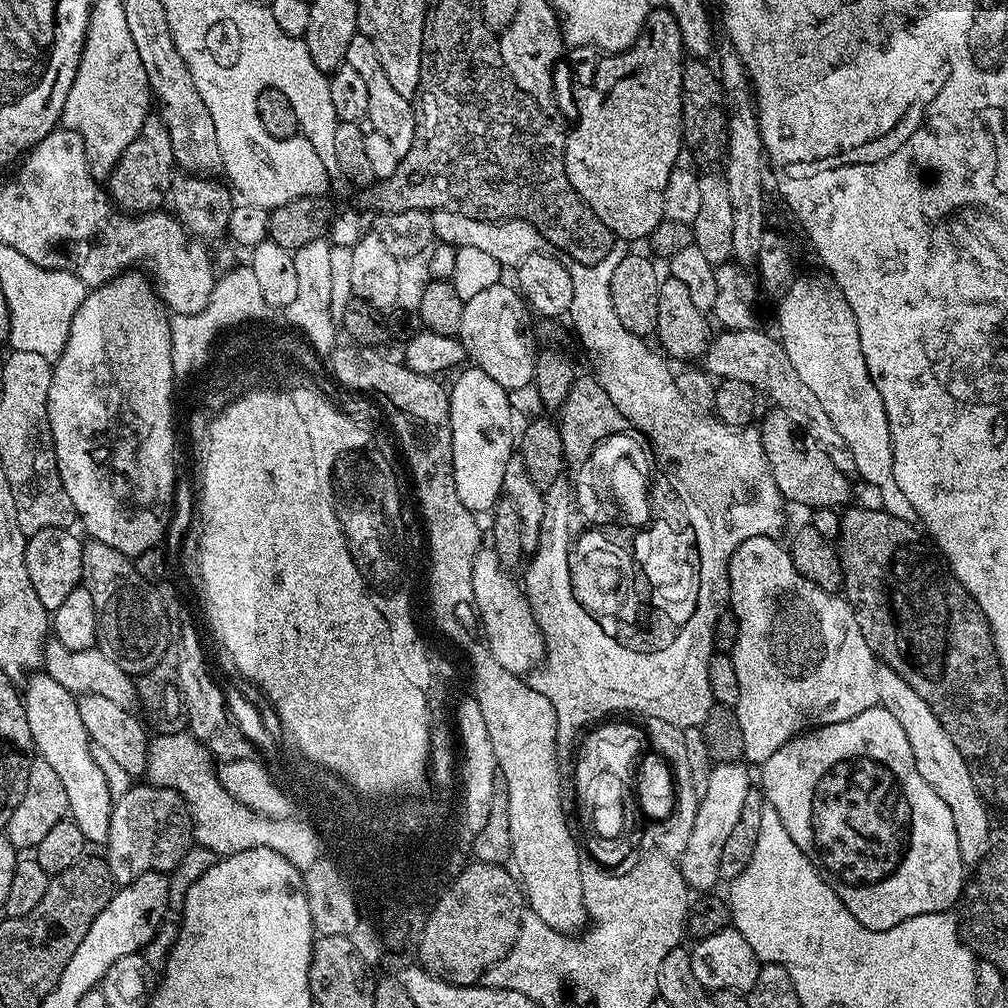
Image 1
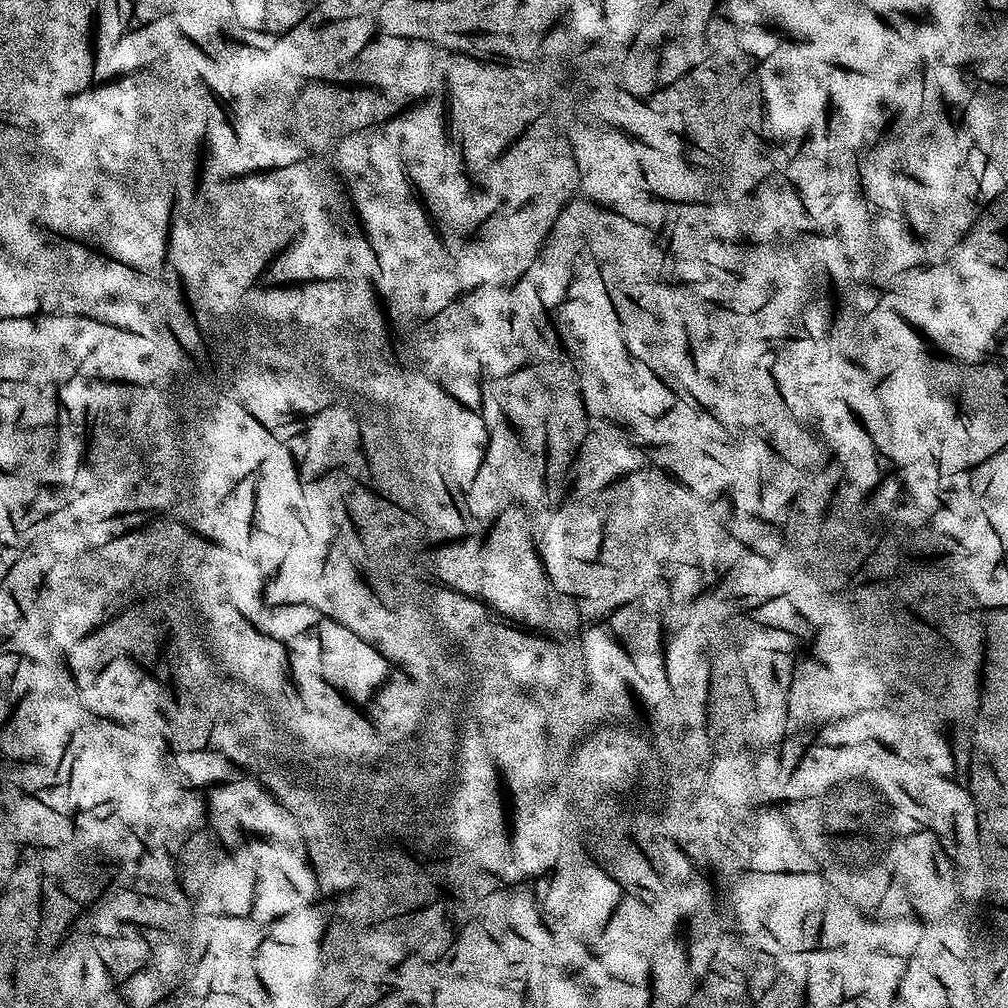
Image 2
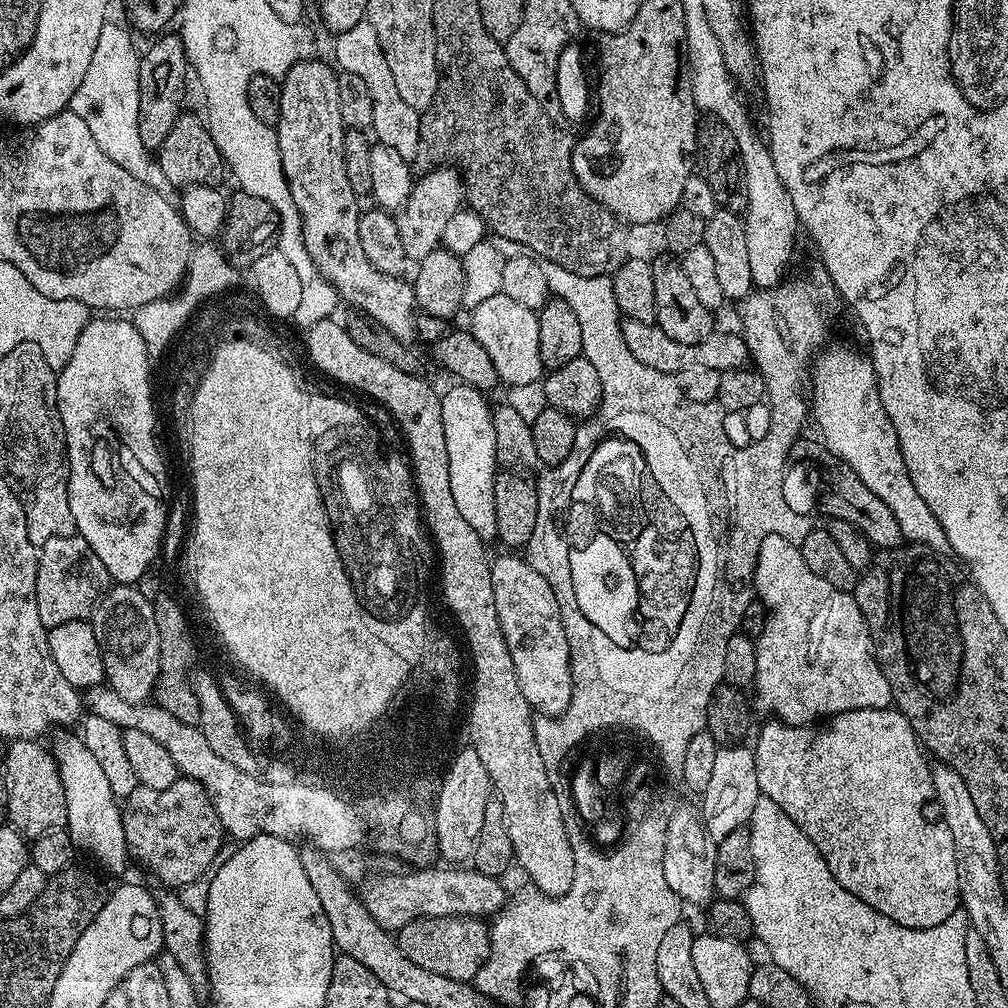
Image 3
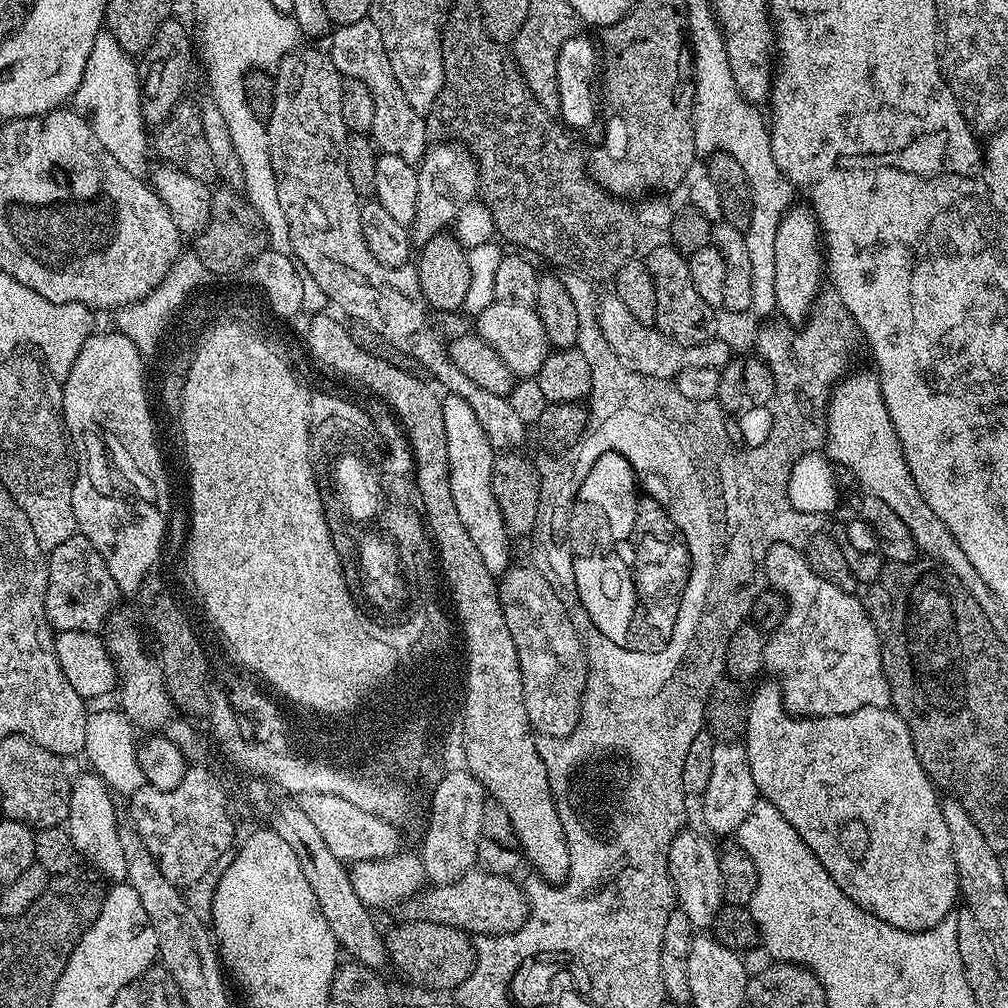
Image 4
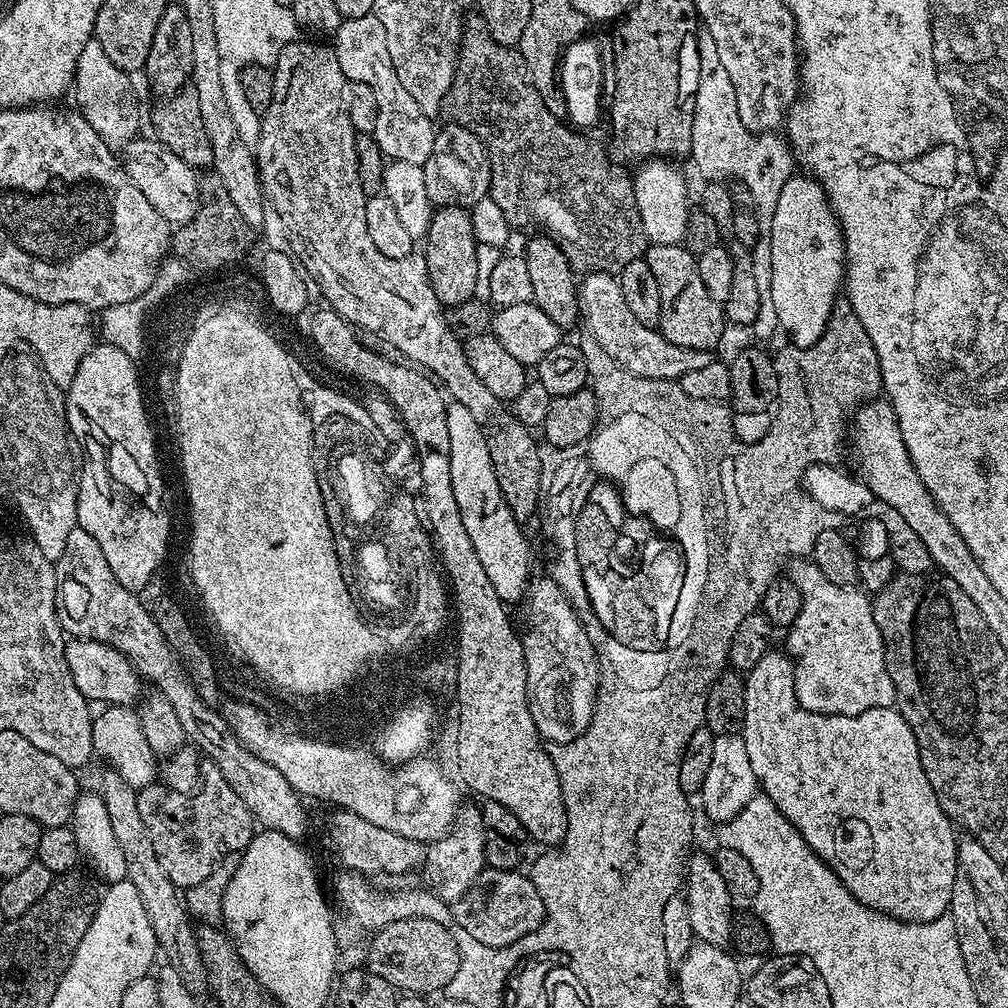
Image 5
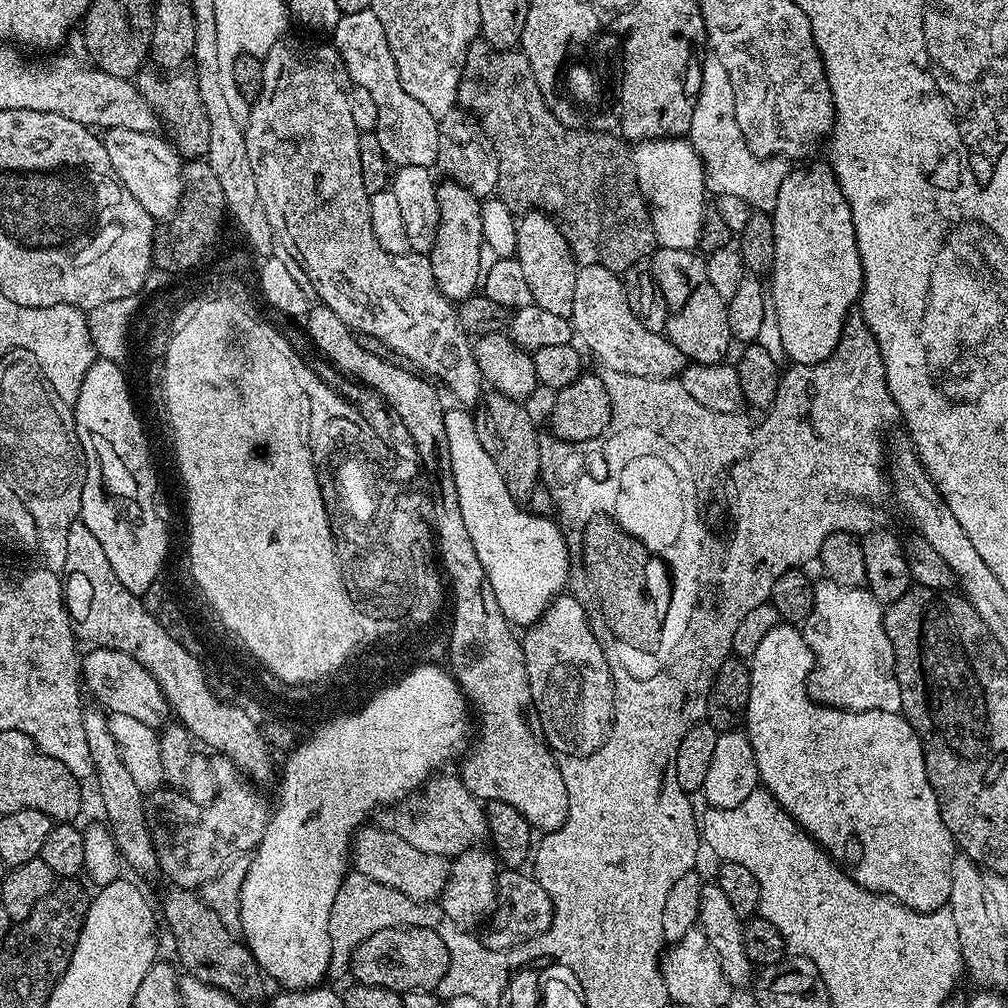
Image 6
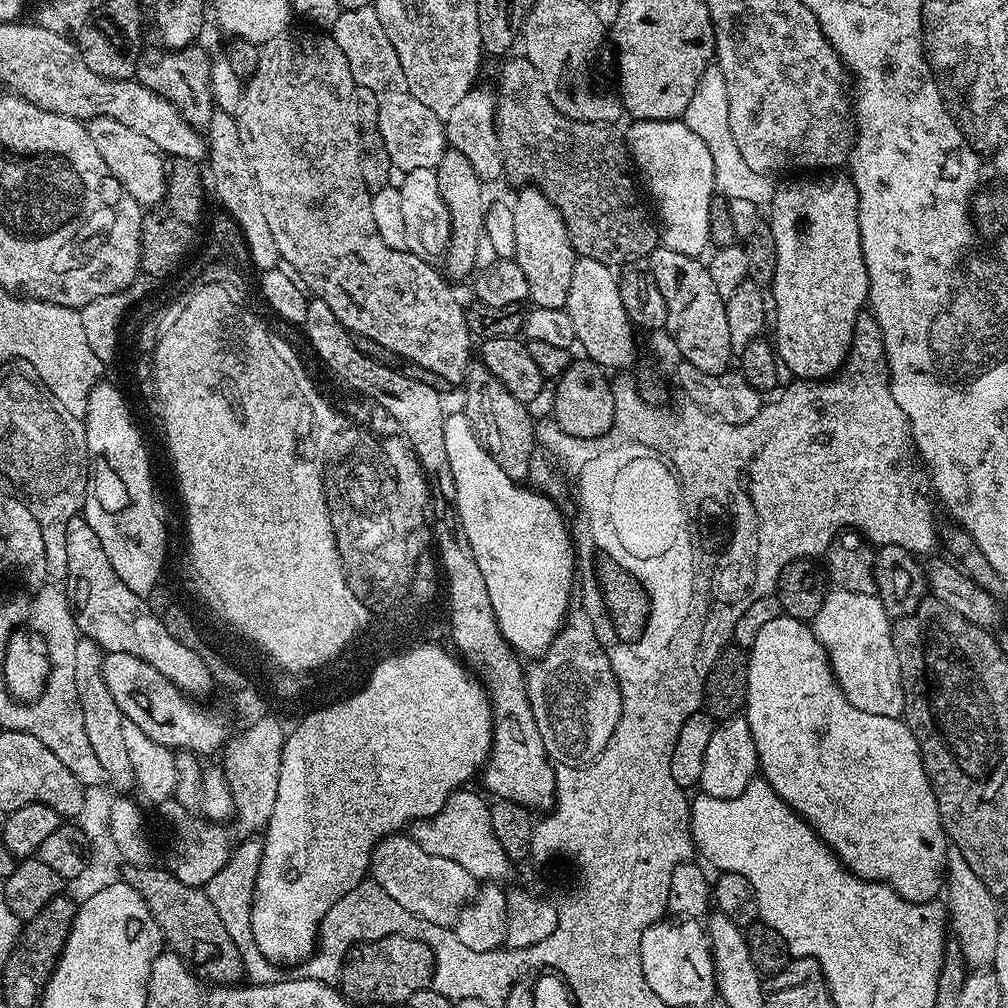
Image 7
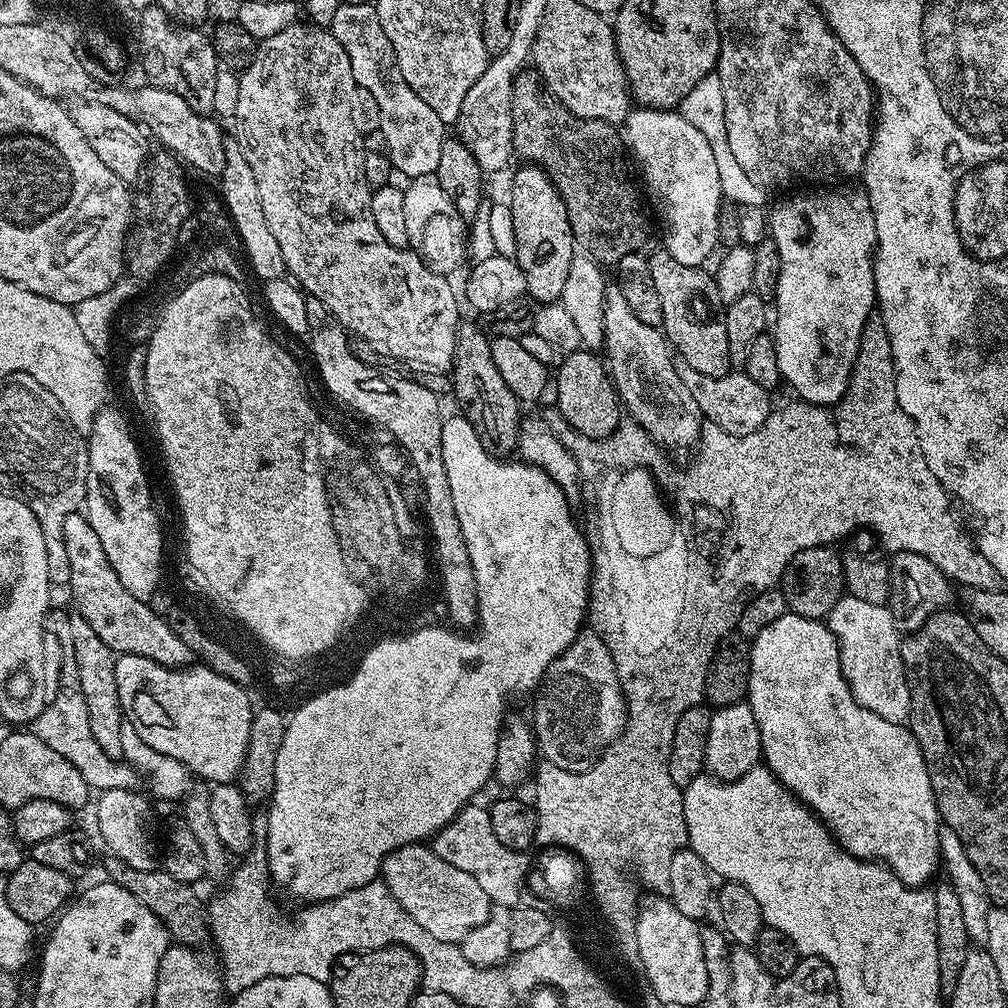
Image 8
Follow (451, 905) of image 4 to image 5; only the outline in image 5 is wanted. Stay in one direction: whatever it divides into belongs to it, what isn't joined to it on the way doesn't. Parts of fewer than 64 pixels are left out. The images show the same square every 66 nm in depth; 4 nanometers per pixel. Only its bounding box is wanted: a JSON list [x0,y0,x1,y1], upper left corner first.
[452,867,546,947]

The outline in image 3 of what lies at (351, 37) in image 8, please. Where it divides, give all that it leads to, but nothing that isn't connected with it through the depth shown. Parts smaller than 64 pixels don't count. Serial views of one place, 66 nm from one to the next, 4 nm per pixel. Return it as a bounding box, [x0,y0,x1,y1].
[335,19,422,162]

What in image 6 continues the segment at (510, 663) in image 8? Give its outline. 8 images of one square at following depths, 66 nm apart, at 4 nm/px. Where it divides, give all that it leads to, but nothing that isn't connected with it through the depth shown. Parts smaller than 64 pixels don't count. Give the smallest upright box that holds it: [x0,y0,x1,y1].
[240,406,570,990]

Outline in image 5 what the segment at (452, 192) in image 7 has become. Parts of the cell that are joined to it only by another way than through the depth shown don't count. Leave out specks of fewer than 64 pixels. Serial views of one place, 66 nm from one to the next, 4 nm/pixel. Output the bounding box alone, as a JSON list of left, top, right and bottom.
[422,204,478,306]

